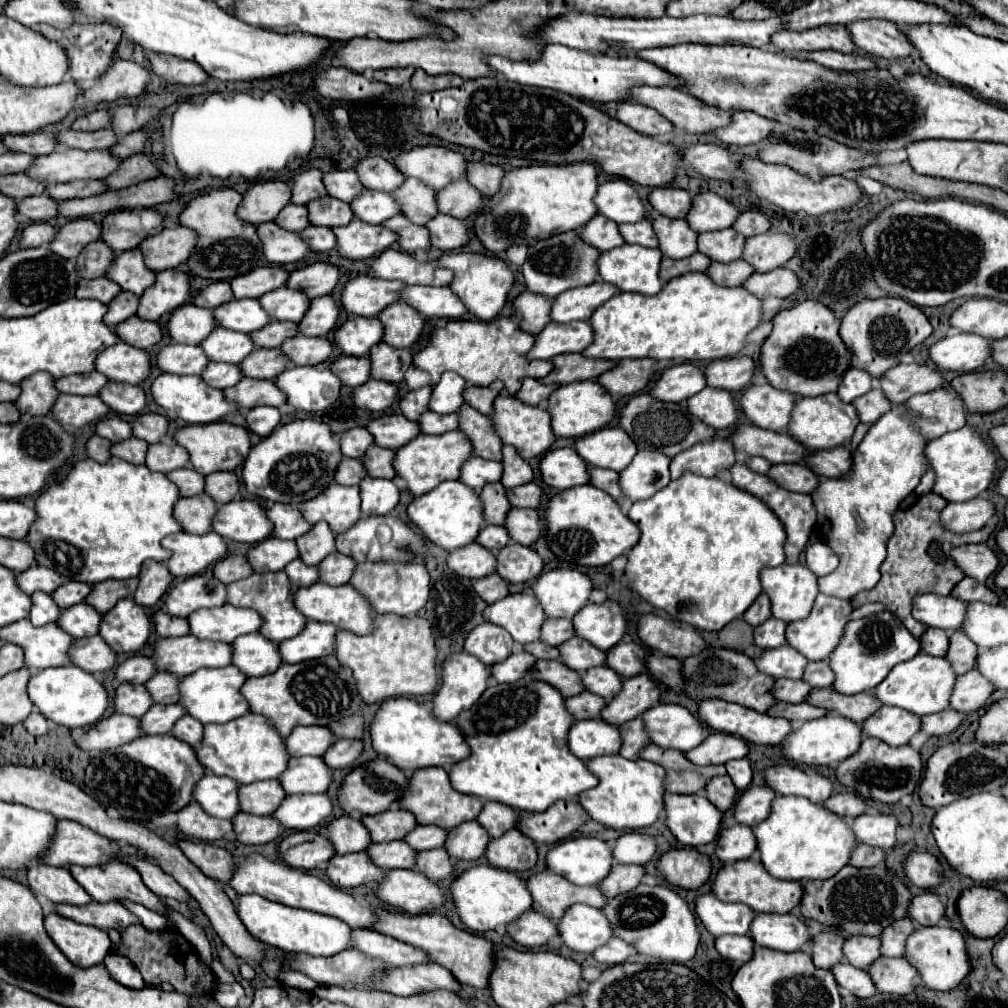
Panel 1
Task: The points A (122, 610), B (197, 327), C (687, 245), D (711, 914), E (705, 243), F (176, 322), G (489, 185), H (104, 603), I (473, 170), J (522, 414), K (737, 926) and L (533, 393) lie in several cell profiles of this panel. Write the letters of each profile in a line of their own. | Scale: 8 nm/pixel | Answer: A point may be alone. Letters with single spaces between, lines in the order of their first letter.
A
B F
C
D K
E
G I
H
J
L

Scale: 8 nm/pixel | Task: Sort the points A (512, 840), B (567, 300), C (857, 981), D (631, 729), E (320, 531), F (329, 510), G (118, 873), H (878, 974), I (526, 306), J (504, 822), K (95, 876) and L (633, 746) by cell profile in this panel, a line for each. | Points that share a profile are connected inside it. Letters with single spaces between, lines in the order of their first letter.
A
B
C
D L
E
F
G K
H
I
J

